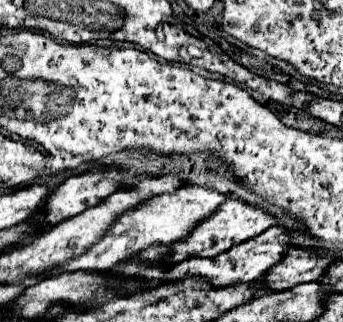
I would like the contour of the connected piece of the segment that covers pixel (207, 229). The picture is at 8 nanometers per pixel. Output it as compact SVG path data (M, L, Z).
M226 200L224 204L220 204L216 208L214 214L210 214L206 220L196 224L186 238L180 238L168 246L168 256L166 256L164 264L178 264L190 256L198 256L198 258L218 256L220 252L226 252L234 244L242 244L242 242L250 240L252 236L262 234L266 228L270 228L274 224L276 224L276 218L266 214L260 208L252 208L240 200Z

